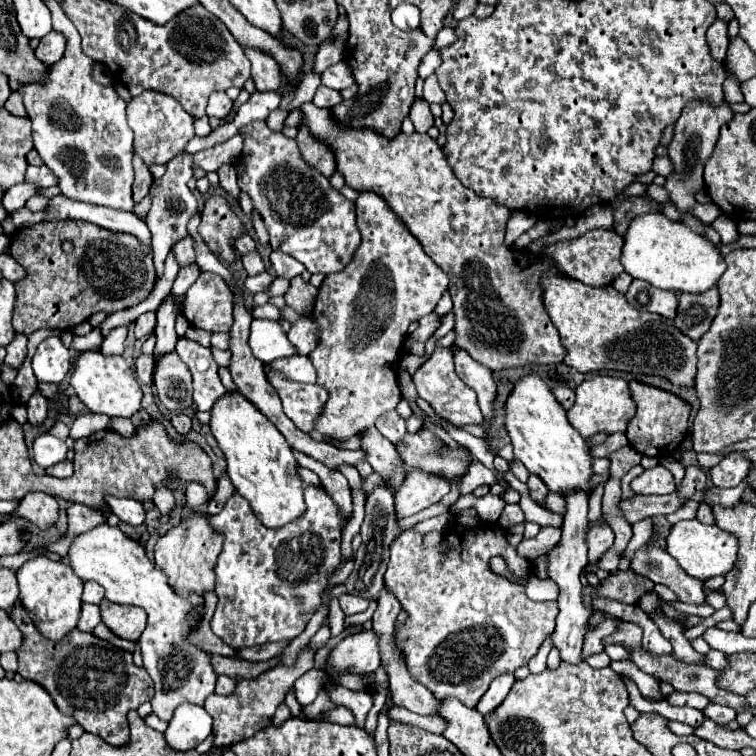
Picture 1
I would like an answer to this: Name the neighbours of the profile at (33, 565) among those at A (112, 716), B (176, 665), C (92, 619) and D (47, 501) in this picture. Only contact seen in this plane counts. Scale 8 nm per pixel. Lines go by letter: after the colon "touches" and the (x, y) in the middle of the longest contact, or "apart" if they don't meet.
A: touches (47, 636)
B: touches (76, 573)
C: touches (79, 615)
D: apart

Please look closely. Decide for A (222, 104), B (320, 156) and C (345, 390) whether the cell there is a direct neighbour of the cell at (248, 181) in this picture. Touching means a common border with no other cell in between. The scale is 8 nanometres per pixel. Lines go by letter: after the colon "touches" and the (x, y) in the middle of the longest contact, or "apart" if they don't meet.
A: apart
B: touches (309, 164)
C: touches (358, 245)

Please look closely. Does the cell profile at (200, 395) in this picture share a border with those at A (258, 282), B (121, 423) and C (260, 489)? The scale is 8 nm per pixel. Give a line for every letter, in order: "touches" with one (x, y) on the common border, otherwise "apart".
A: apart
B: apart
C: touches (216, 399)

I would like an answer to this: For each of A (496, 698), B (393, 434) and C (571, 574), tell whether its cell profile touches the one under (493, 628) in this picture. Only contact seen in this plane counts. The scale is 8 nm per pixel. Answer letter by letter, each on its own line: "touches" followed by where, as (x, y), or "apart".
A: touches (489, 684)
B: apart
C: touches (556, 615)

